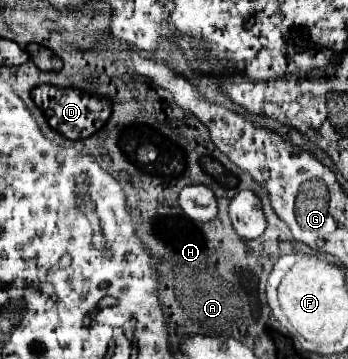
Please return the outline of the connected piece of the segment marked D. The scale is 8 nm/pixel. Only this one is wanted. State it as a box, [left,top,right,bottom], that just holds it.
[31,86,111,140]

